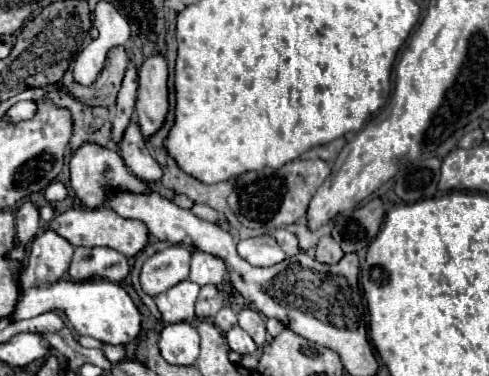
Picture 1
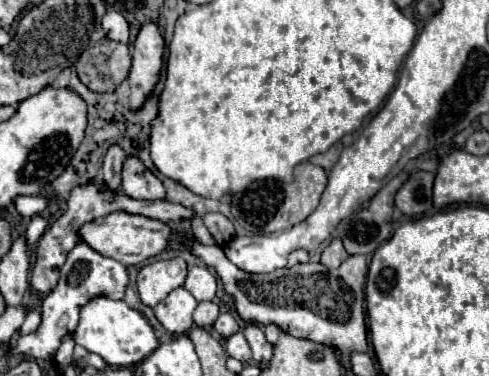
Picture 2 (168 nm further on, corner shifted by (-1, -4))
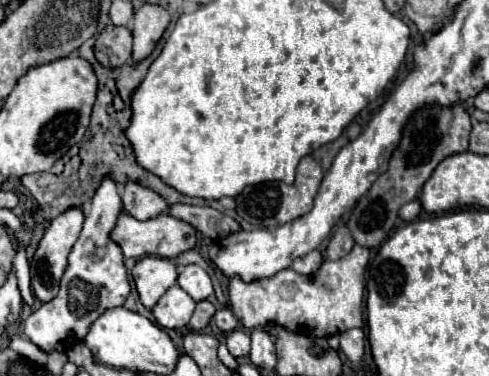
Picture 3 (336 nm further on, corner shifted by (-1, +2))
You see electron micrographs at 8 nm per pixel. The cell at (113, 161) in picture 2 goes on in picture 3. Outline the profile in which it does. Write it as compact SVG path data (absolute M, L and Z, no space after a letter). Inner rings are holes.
M105 178L91 200L89 216L83 222L81 236L69 254L69 266L61 278L61 290L57 298L53 298L47 304L41 304L25 320L25 328L23 328L25 336L33 344L37 344L43 352L69 350L73 344L85 338L85 334L89 332L89 326L101 314L105 314L105 310L113 306L123 306L123 302L127 300L131 286L123 266L123 254L121 254L121 248L109 236L121 210L123 210L123 204L119 198L117 184Z

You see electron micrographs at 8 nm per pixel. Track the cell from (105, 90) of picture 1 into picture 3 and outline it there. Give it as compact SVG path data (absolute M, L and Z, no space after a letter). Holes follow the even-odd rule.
M107 24L95 42L95 56L103 66L123 66L131 60L131 32L125 26Z

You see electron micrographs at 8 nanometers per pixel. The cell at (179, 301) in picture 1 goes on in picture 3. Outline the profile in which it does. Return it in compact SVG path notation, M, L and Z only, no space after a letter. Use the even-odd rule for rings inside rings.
M171 286L155 304L153 316L161 328L181 330L189 324L189 318L195 310L195 300L181 290L181 286Z

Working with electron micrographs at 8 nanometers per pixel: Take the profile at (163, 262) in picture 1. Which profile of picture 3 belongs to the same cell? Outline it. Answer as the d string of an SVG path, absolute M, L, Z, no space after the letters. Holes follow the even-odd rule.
M145 256L137 260L133 268L133 280L139 292L139 300L151 310L157 300L177 282L177 268L169 258Z

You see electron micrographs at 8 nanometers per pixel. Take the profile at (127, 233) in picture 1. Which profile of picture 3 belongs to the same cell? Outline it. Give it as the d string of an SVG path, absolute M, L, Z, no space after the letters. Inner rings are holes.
M121 212L119 220L117 220L117 226L113 228L111 232L111 238L121 246L125 258L141 258L145 254L155 254L155 256L163 256L163 258L175 258L179 256L181 252L187 252L191 248L195 248L197 244L197 230L179 220L179 218L173 218L169 214L161 214L157 218L151 218L147 222L139 222L135 218L131 218L127 212Z

